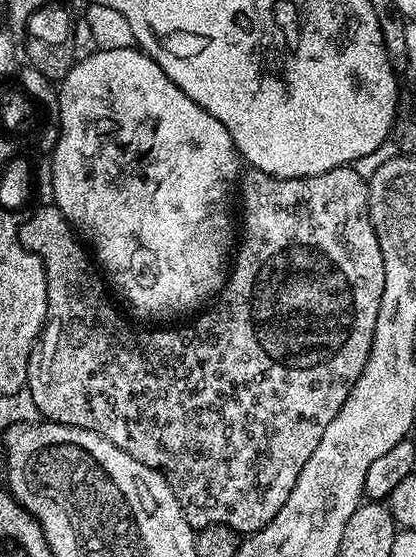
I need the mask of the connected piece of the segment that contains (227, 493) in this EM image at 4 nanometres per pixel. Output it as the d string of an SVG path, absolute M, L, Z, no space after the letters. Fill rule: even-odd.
M351 165L308 177L274 177L260 169L248 168L237 185L238 200L239 197L243 200L241 236L226 283L213 304L194 318L195 325L187 325L184 329L155 329L144 337L130 337L127 334L122 315L115 310L114 303L103 290L104 278L97 272L88 250L81 244L63 212L55 204L36 208L36 213L20 224L19 242L41 259L47 280L47 322L43 324L43 330L29 355L25 386L33 403L37 403L40 418L93 431L109 439L109 443L121 447L121 451L133 455L133 459L145 463L145 467L159 470L192 529L198 531L210 524L225 524L239 535L258 533L271 522L277 511L281 511L281 507L285 507L285 499L289 499L289 491L293 491L293 483L297 483L301 467L305 467L305 463L309 463L309 455L317 451L317 443L321 443L325 427L329 427L337 411L341 411L349 391L353 391L369 359L373 333L377 327L377 311L381 307L381 291L385 291L385 263L381 259L381 247L369 215L367 182L368 178L357 175Z

